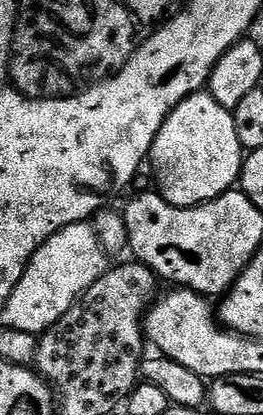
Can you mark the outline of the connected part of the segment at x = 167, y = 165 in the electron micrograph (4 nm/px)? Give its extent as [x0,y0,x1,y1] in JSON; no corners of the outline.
[148,93,243,207]

